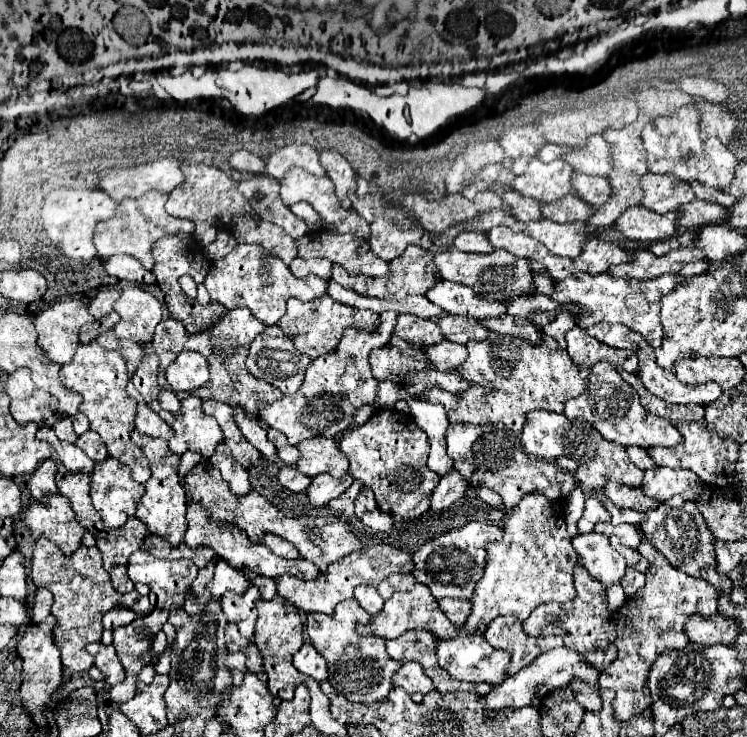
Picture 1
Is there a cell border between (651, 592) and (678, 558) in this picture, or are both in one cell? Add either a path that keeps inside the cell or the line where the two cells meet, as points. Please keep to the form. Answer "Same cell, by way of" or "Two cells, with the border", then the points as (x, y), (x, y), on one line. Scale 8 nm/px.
Two cells, with the border (653, 546), (659, 551), (659, 554), (666, 558), (666, 561), (669, 561), (673, 568), (698, 578)

